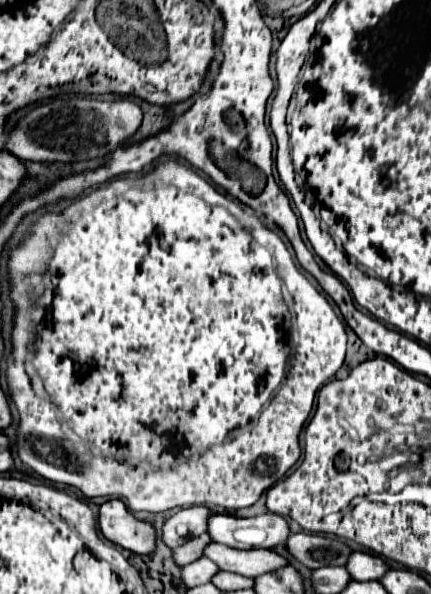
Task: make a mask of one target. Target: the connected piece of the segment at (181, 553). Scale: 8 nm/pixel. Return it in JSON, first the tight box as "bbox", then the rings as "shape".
{"bbox":[173,534,211,566],"shape":[[[201,534],[201,536],[197,536],[197,538],[187,540],[187,542],[181,544],[179,548],[175,548],[175,550],[173,550],[173,560],[175,560],[175,564],[185,566],[185,564],[197,560],[197,558],[201,556],[201,548],[203,548],[207,542],[211,542],[209,536],[207,536],[207,534]]]}

